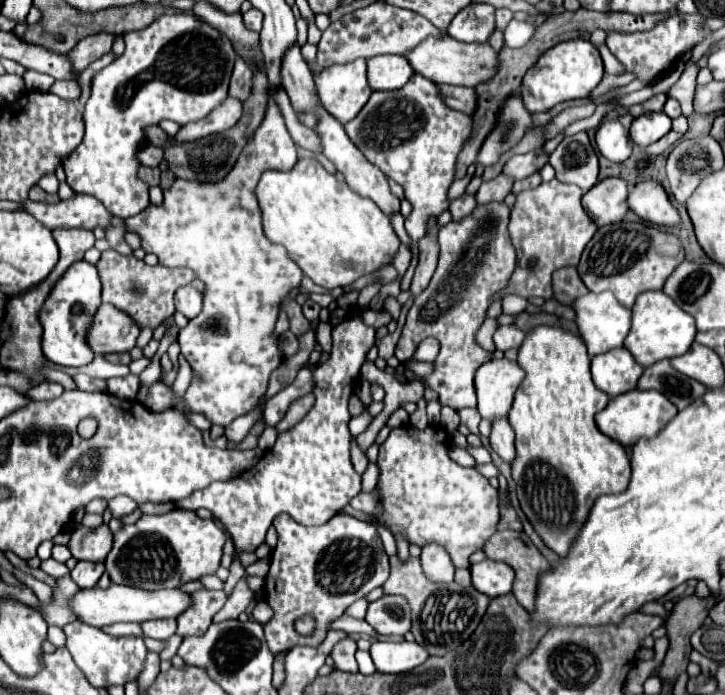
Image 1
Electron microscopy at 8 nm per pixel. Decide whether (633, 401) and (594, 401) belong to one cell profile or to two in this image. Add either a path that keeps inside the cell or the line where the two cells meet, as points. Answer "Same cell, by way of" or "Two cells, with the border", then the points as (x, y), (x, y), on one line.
Two cells, with the border (610, 398), (609, 404), (600, 413), (597, 413), (595, 417), (597, 427), (601, 430), (601, 433), (610, 437), (613, 441), (618, 441), (628, 450)

